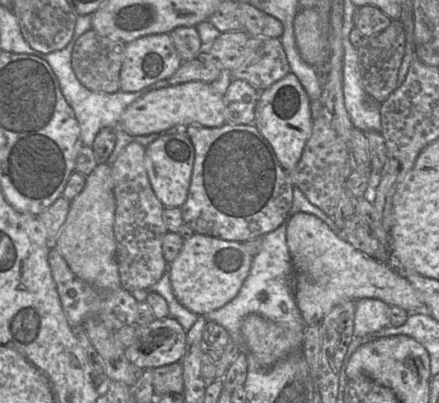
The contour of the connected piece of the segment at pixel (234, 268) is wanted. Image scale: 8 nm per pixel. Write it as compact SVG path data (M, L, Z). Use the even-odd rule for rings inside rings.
M194 233L184 240L177 257L168 263L173 293L185 308L199 316L205 316L236 297L249 274L252 260L253 256L243 242Z

